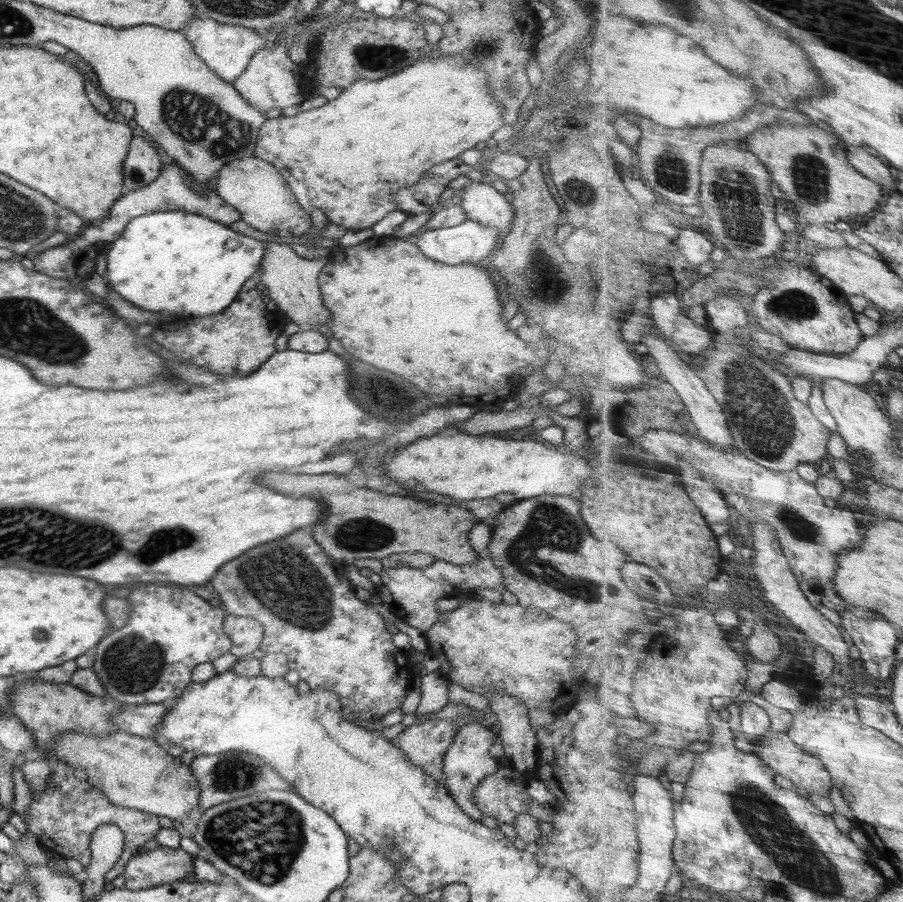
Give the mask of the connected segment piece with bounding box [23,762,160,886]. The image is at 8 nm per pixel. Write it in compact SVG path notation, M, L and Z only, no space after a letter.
M60 762L52 764L50 788L46 788L44 792L33 792L32 804L23 816L26 828L36 836L39 845L44 849L53 851L65 859L77 860L85 870L90 863L89 844L94 831L102 824L119 826L124 833L124 848L116 866L112 866L112 870L105 874L105 882L110 886L112 878L125 872L126 864L140 852L141 847L155 838L160 828L158 817L142 810L112 804L100 790L96 790L72 767Z

